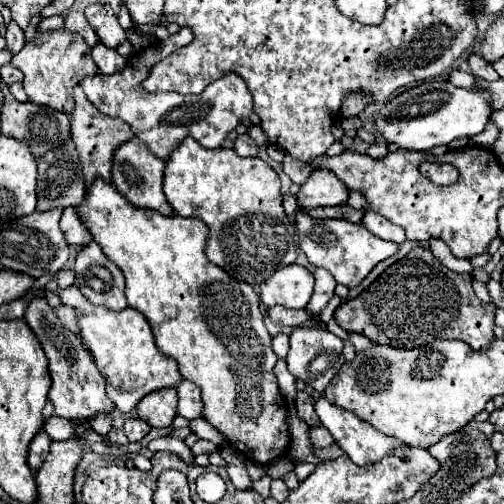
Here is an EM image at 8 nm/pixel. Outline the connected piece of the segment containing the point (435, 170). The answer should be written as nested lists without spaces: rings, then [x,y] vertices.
[[[422,162],[420,164],[420,172],[433,182],[440,186],[448,186],[454,184],[458,180],[458,172],[456,166],[450,164],[438,164],[438,162]]]

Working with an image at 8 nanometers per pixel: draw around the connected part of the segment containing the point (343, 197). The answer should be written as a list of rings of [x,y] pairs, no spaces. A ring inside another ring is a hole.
[[[314,170],[304,184],[300,184],[300,192],[296,194],[300,208],[316,208],[316,206],[340,206],[348,200],[348,188],[330,172],[330,170]]]

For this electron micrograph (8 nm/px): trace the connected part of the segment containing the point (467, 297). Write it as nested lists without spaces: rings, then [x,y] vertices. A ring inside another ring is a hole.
[[[414,248],[402,260],[394,262],[384,274],[378,276],[364,292],[356,298],[342,302],[334,310],[334,320],[346,332],[358,332],[368,336],[376,344],[386,344],[394,348],[420,348],[434,340],[462,340],[476,352],[488,350],[494,340],[494,304],[484,304],[472,290],[470,274],[458,274],[442,266],[428,248]]]

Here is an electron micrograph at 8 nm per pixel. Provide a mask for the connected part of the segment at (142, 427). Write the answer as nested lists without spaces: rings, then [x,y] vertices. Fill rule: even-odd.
[[[128,418],[126,424],[124,424],[124,434],[128,436],[130,442],[142,440],[148,432],[150,432],[150,426],[144,420],[140,420],[140,418]]]

